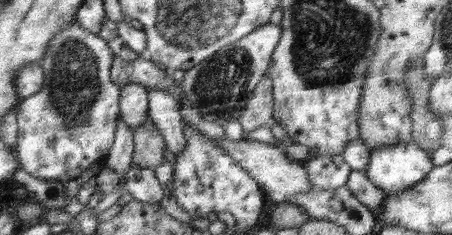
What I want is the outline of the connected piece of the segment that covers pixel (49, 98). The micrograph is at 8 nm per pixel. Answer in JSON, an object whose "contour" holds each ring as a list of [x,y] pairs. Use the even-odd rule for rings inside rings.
{"contour":[[[78,18],[51,40],[45,58],[38,62],[45,72],[44,87],[20,102],[16,109],[16,153],[26,173],[67,184],[110,150],[115,142],[114,132],[119,130],[118,98],[123,95],[122,88],[110,80],[114,59],[107,42],[97,33],[82,28]]]}

